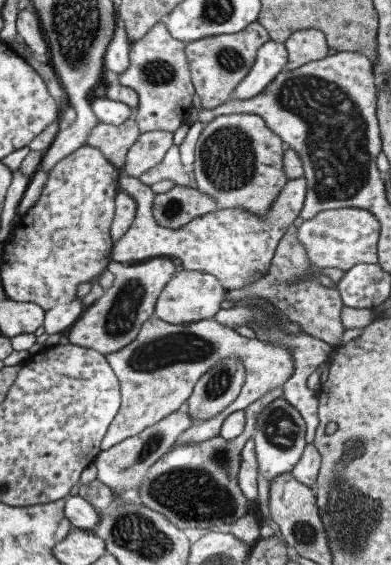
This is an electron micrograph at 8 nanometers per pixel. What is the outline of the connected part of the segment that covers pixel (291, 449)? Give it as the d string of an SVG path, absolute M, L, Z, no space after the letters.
M283 397L276 398L258 414L251 438L254 440L258 474L266 478L268 483L273 480L273 477L289 472L299 460L307 444L305 423L301 415Z

